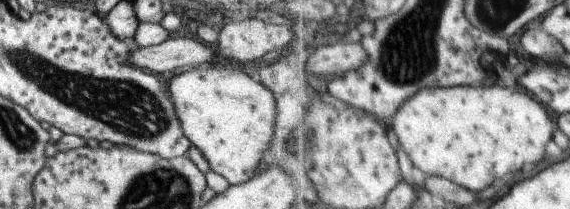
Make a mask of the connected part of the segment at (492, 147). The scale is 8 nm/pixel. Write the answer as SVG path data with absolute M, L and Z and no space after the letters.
M496 82L492 85L450 86L419 91L403 103L390 125L416 172L422 176L455 181L475 192L494 185L496 179L518 173L526 163L540 163L546 157L548 144L554 135L554 121L541 101L536 101L530 93L510 89L510 85L502 87Z

